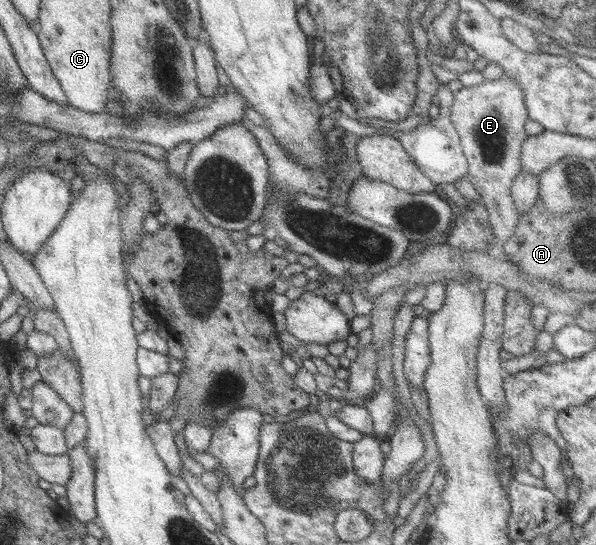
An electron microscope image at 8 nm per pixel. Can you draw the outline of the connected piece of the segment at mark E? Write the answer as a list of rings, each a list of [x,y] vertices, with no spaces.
[[[503,75],[496,81],[484,79],[481,84],[462,87],[453,94],[449,110],[450,121],[466,159],[464,177],[480,197],[491,234],[503,243],[510,238],[519,217],[511,202],[510,188],[513,178],[520,173],[519,154],[521,144],[527,138],[523,130],[527,115],[521,92]]]

